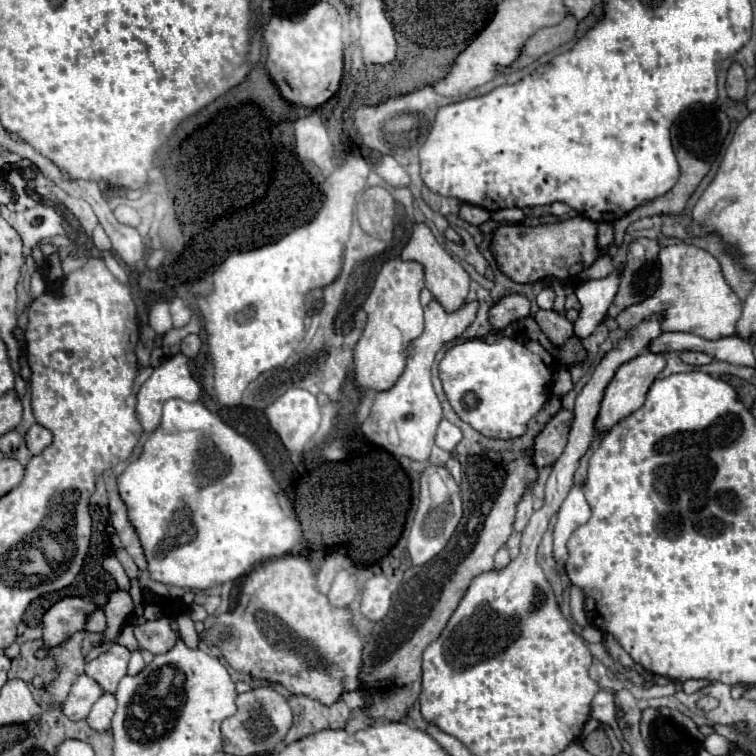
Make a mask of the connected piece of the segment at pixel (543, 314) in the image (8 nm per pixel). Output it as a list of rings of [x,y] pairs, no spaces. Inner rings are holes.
[[[538,310],[534,320],[554,345],[560,346],[574,336],[573,323],[562,314],[556,314],[554,310]]]

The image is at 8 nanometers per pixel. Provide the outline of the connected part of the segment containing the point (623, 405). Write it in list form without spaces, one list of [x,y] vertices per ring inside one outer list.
[[[650,350],[632,358],[626,364],[622,364],[618,368],[616,376],[612,378],[612,382],[606,388],[604,402],[602,402],[602,408],[600,408],[600,418],[596,420],[596,428],[598,430],[610,430],[616,422],[620,422],[628,414],[636,412],[644,404],[652,382],[658,378],[658,374],[664,370],[664,366],[666,366],[666,352],[650,352]]]

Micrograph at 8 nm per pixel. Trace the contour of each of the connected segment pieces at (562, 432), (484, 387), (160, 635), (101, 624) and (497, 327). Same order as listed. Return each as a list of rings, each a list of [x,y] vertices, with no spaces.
[[[562,408],[550,422],[544,426],[544,430],[536,436],[534,444],[534,464],[536,468],[542,468],[546,464],[554,464],[560,454],[564,452],[570,426],[572,426],[574,414],[566,408]]]
[[[470,340],[450,348],[440,362],[440,380],[454,412],[486,438],[510,440],[526,432],[528,422],[550,398],[554,358],[532,340]]]
[[[166,618],[144,622],[142,626],[134,626],[134,636],[140,644],[140,648],[152,652],[152,654],[164,654],[172,642],[176,642],[176,634],[172,634],[172,628]]]
[[[96,610],[96,614],[92,614],[92,618],[86,624],[86,630],[88,632],[98,632],[98,634],[106,632],[106,616],[100,610]]]
[[[508,294],[490,308],[488,322],[494,332],[500,332],[508,324],[526,316],[530,316],[530,298],[526,294]]]

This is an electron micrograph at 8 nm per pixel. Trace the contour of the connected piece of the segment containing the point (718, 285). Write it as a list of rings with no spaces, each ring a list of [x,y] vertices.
[[[680,242],[664,246],[660,250],[660,264],[660,290],[656,290],[656,294],[648,298],[648,302],[640,302],[640,306],[632,306],[632,310],[624,310],[624,314],[616,318],[618,326],[624,332],[652,314],[664,314],[664,332],[690,332],[712,340],[736,336],[736,322],[742,314],[742,304],[726,286],[720,264],[712,254]]]

